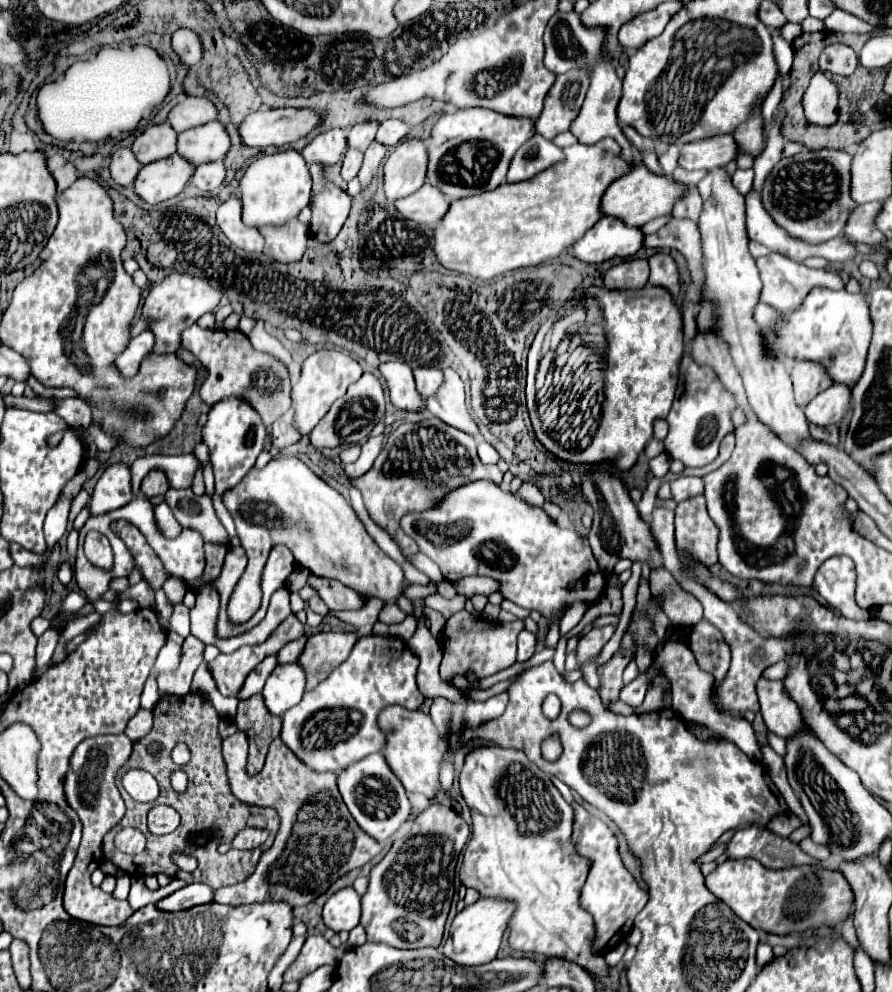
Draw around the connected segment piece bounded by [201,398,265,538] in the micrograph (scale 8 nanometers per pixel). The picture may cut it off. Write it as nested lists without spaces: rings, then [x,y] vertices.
[[[225,398],[211,406],[207,424],[201,430],[203,444],[209,448],[209,462],[213,466],[215,474],[215,494],[213,494],[213,506],[217,512],[217,518],[223,522],[227,534],[233,538],[235,536],[235,526],[231,522],[231,516],[223,504],[223,492],[237,486],[243,476],[251,470],[255,464],[257,456],[263,450],[265,444],[265,426],[259,418],[259,414],[241,398]]]

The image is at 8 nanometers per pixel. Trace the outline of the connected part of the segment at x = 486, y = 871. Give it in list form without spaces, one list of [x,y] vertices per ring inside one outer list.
[[[479,746],[479,748],[473,748],[467,756],[465,756],[465,764],[463,764],[463,770],[461,770],[461,794],[471,810],[471,818],[473,818],[473,824],[471,824],[471,840],[467,842],[465,846],[465,854],[463,854],[463,864],[461,864],[461,882],[467,886],[467,888],[475,888],[479,892],[481,898],[501,898],[501,900],[507,900],[507,902],[513,902],[515,904],[515,912],[513,912],[513,918],[509,920],[509,946],[513,950],[519,950],[519,952],[533,952],[533,954],[541,954],[545,958],[567,958],[599,976],[603,976],[607,972],[607,962],[603,960],[601,954],[593,954],[591,950],[591,936],[593,936],[593,920],[589,914],[585,914],[585,910],[579,908],[577,904],[577,898],[579,898],[579,890],[581,886],[585,884],[585,878],[587,878],[587,872],[589,872],[589,860],[581,854],[577,854],[573,842],[571,842],[571,826],[573,826],[573,808],[565,802],[565,798],[559,794],[559,790],[551,784],[549,780],[549,774],[545,774],[543,770],[539,770],[527,756],[523,750],[511,750],[511,748],[499,748],[499,746]]]

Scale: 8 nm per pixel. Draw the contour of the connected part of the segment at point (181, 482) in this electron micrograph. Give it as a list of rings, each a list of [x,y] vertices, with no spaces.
[[[179,454],[179,456],[145,456],[137,458],[131,466],[131,486],[133,496],[140,493],[143,476],[153,470],[161,468],[167,474],[171,488],[191,488],[193,478],[199,470],[199,460],[193,454]]]

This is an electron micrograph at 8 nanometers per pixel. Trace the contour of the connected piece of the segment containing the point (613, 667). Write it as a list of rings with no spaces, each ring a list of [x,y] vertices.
[[[625,648],[617,654],[613,654],[613,658],[609,662],[605,662],[603,666],[599,666],[599,696],[601,696],[601,702],[605,708],[609,708],[613,702],[617,702],[619,698],[619,692],[623,688],[623,682],[621,682],[621,676],[623,676],[623,670],[625,666],[633,660],[633,648]]]

